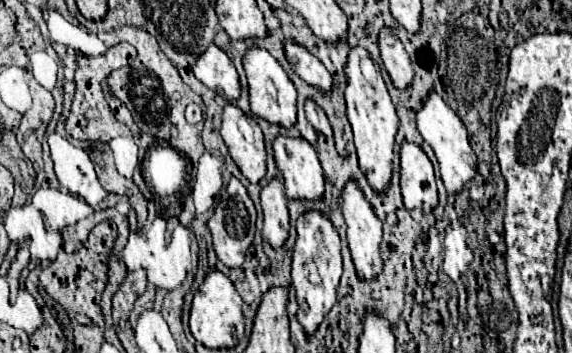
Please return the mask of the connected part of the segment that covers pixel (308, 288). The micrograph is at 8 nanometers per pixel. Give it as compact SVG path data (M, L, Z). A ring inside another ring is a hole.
M309 211L297 221L297 243L293 253L295 263L295 291L297 291L297 321L301 323L305 335L313 335L321 325L323 317L331 311L337 301L337 285L341 277L341 241L333 223L319 211ZM299 267L299 271L297 271Z

